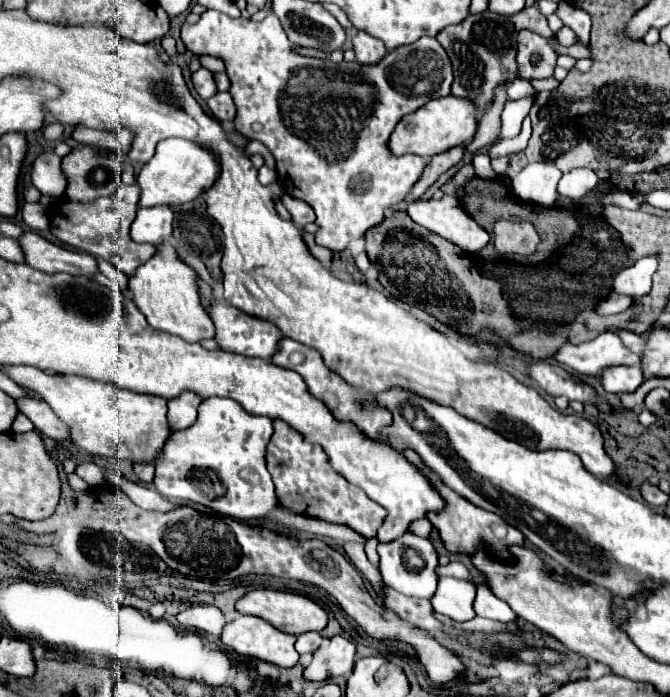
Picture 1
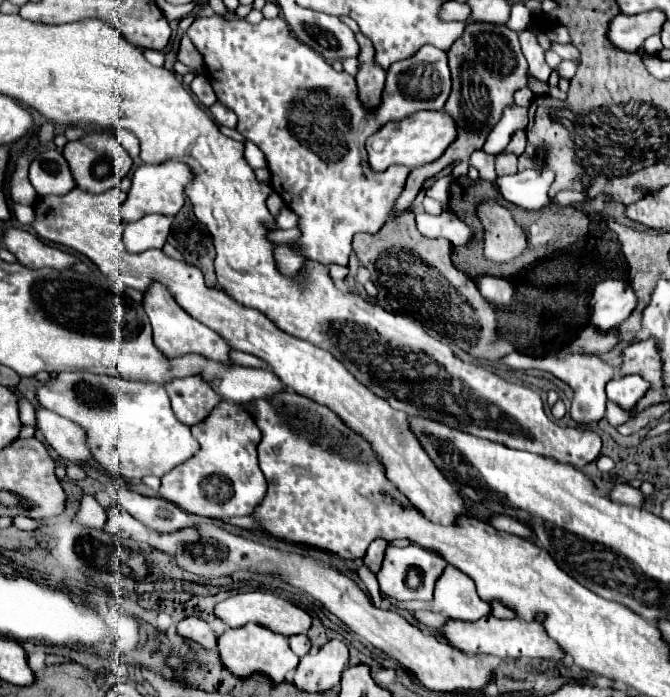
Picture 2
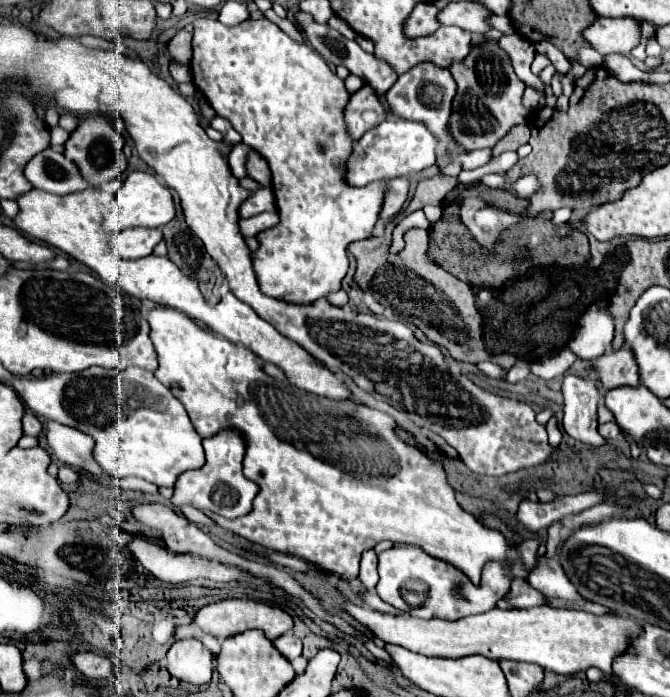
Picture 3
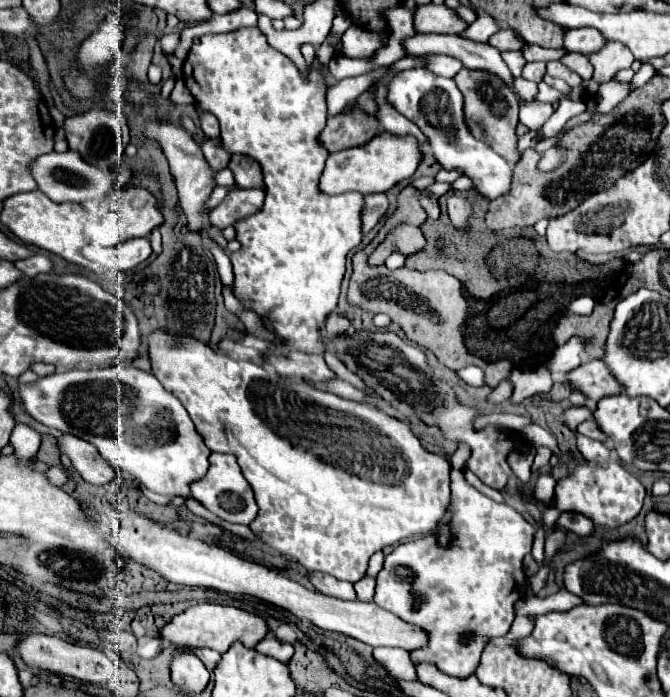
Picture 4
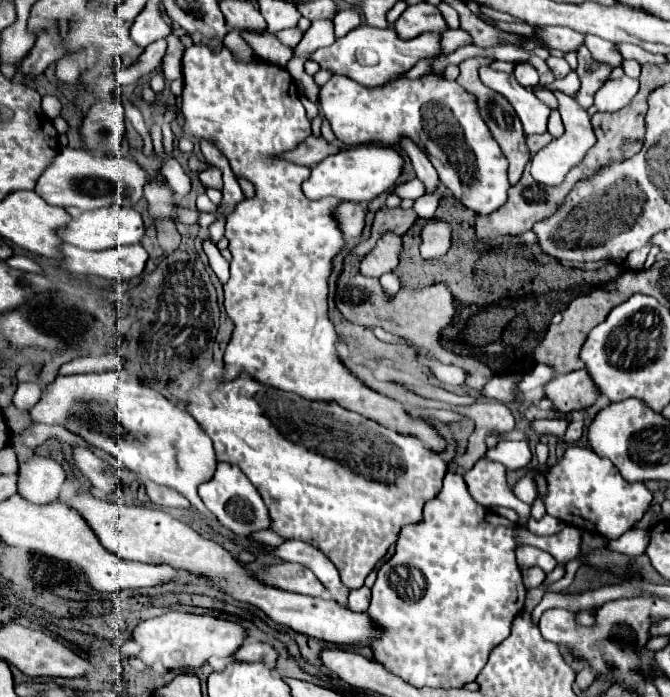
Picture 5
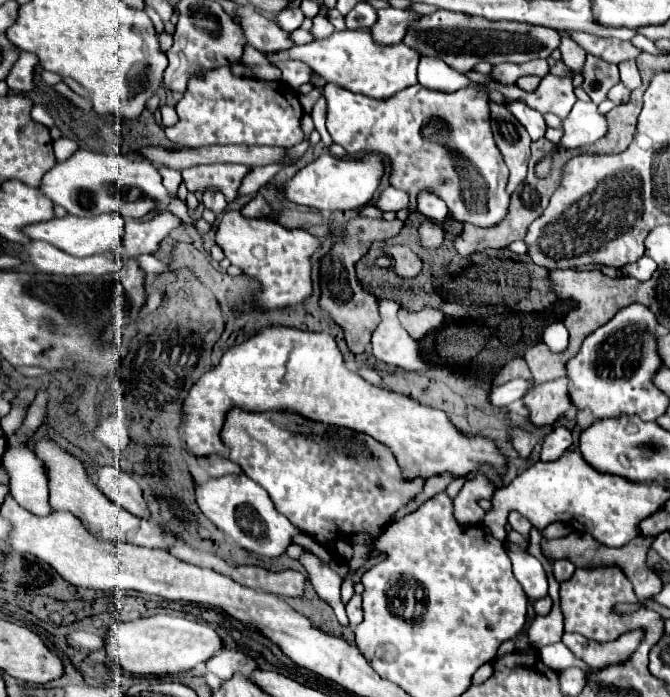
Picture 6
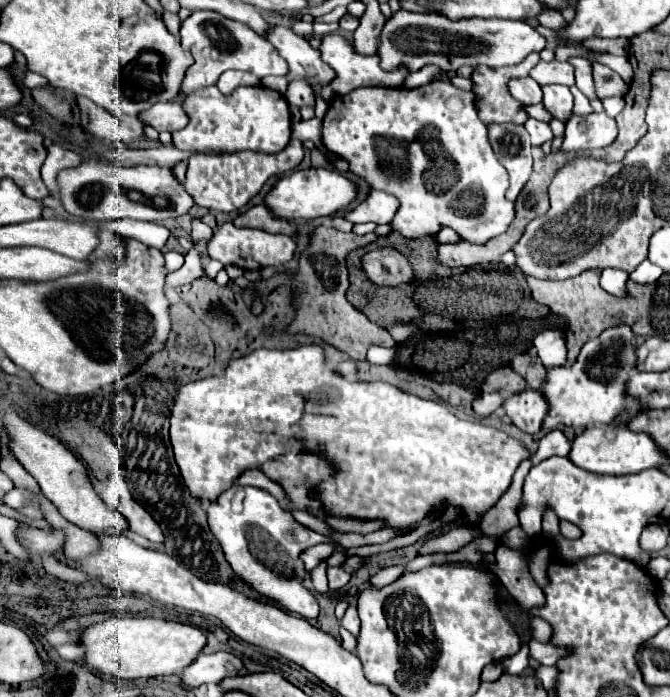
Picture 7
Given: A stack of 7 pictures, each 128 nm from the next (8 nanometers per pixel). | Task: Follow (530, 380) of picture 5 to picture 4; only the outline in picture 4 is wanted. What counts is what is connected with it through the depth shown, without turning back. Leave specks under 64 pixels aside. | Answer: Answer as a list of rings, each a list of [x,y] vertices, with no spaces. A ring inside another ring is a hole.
[[[574,336],[574,338],[570,338],[566,344],[562,344],[562,346],[554,352],[552,360],[548,362],[550,372],[552,372],[554,376],[562,372],[562,376],[564,376],[564,374],[568,374],[570,370],[574,370],[576,366],[580,366],[582,362],[586,362],[586,360],[588,360],[588,354],[586,354],[586,350],[584,350],[584,344],[586,344],[586,342],[588,342],[586,338]]]

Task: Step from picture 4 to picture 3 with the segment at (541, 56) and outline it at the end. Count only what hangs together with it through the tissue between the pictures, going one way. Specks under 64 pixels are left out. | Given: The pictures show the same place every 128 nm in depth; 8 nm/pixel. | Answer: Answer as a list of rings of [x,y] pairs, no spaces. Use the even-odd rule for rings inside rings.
[[[581,48],[577,52],[576,60],[585,68],[603,64],[603,56],[592,48]]]

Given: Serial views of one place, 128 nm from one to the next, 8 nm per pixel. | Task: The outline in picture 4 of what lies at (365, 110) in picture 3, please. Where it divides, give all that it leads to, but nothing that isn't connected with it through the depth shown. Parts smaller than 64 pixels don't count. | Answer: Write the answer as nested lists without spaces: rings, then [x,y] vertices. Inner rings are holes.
[[[352,108],[328,118],[320,140],[330,152],[338,152],[370,140],[376,134],[378,124],[380,122],[376,116],[368,116],[360,108]]]

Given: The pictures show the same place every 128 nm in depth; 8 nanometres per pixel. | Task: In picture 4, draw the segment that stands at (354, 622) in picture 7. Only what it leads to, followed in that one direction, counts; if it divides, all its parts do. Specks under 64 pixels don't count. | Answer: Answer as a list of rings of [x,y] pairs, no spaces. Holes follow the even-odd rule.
[[[366,574],[364,580],[358,580],[358,582],[354,584],[356,594],[358,594],[358,600],[370,602],[370,600],[374,598],[374,586],[376,586],[376,578],[372,578],[370,574]]]

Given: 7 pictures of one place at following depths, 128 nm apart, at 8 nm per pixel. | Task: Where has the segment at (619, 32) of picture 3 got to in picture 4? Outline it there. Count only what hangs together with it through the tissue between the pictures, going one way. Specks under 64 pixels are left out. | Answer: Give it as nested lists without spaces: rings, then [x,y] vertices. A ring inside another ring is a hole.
[[[574,28],[574,30],[568,30],[566,36],[564,36],[564,46],[570,52],[592,54],[592,52],[602,50],[606,42],[608,40],[596,28]]]

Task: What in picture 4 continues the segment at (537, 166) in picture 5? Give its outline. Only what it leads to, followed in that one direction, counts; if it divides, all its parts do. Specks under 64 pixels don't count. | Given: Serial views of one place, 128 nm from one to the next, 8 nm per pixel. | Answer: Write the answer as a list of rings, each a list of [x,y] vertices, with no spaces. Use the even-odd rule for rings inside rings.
[[[550,148],[550,150],[546,150],[544,154],[542,154],[542,160],[540,160],[540,168],[542,170],[552,170],[562,158],[560,158],[560,150],[556,150],[556,148]]]

